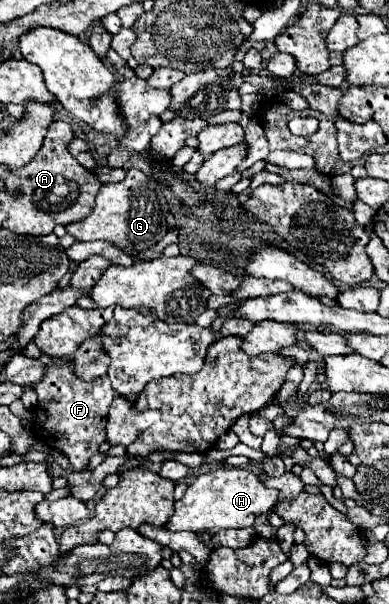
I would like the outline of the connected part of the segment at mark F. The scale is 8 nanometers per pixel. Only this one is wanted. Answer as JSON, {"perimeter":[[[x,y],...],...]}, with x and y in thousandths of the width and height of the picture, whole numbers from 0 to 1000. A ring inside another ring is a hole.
{"perimeter":[[[188,599],[172,606],[121,606],[121,623],[90,636],[100,666],[85,679],[85,719],[100,732],[157,748],[177,762],[183,775],[203,781],[270,732],[270,692],[275,675],[296,659],[296,646],[285,642],[285,629],[275,629],[275,623],[239,632],[193,626],[183,603]]]}

